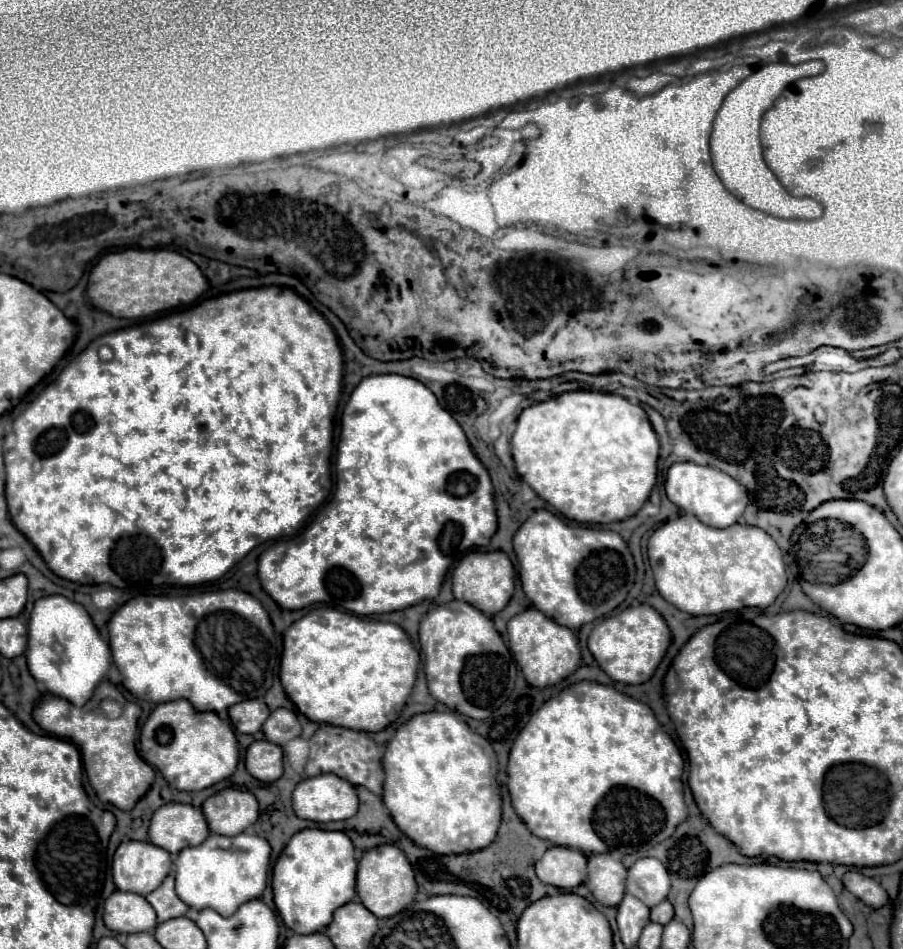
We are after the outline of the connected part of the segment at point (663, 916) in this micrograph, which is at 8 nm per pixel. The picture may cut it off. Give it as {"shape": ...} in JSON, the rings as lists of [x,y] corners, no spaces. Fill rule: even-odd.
{"shape":[[[667,899],[661,901],[659,905],[655,905],[655,907],[651,909],[651,921],[653,921],[653,923],[667,925],[671,919],[673,919],[673,905],[671,905]]]}

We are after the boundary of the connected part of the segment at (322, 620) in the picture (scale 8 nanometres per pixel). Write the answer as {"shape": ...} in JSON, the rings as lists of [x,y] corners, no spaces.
{"shape":[[[319,607],[285,631],[279,677],[307,719],[355,731],[383,731],[399,717],[415,685],[417,665],[419,653],[399,625]]]}

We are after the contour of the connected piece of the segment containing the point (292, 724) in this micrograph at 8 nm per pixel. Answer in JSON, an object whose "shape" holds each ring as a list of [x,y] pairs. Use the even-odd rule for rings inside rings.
{"shape":[[[277,709],[269,715],[269,719],[263,723],[263,735],[267,741],[275,745],[285,745],[287,741],[301,735],[299,719],[289,709]]]}

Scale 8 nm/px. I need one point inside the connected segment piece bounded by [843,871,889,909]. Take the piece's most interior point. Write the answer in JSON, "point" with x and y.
{"point":[868,890]}

